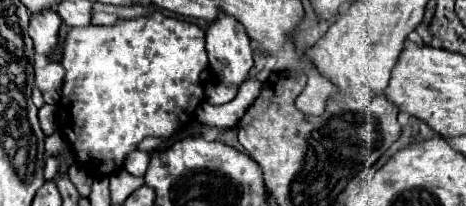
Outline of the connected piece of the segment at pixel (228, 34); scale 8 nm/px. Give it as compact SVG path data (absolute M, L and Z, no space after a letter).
M230 16L214 20L206 30L206 52L216 82L240 86L252 68L252 48L244 26Z

